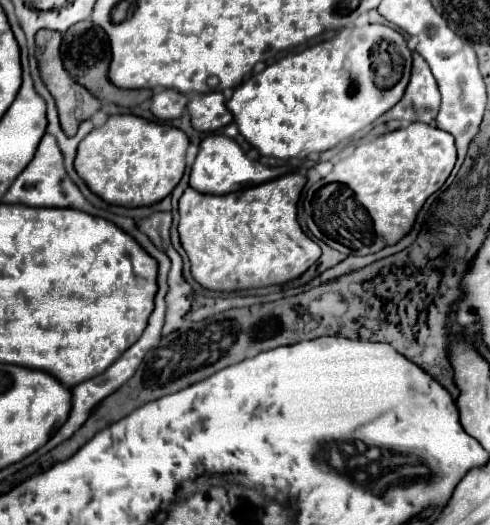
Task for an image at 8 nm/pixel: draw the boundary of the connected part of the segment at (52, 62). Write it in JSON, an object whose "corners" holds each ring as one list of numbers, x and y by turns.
{"corners":[[53,29,37,31,37,35,35,35,37,53,35,55,37,55,37,61,39,61,39,49,41,49,41,77,43,77,45,85,47,85,47,89,53,93,53,97,57,101,57,109,59,109,59,117,61,117,61,127,63,127,65,135,71,137,71,135,77,133,79,121,91,119,91,115,95,115,101,109,101,101,95,99,83,85,75,83,71,79,71,75,65,71,63,61,61,61,61,53,59,53,61,39,63,39,61,31,53,31]]}

